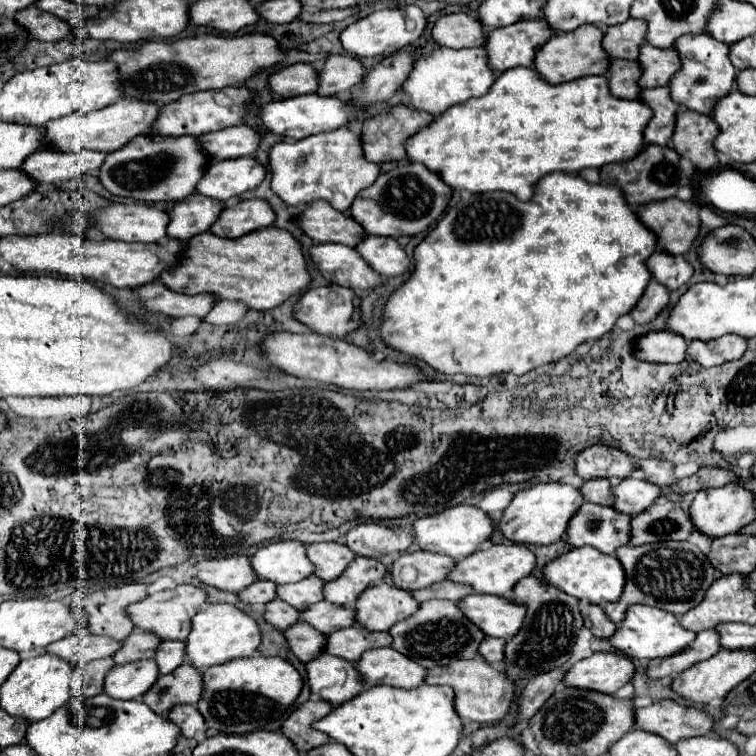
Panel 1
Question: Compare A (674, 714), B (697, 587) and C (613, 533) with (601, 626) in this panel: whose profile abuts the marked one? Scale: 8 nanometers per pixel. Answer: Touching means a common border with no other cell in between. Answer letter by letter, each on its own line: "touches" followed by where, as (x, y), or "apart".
A: apart
B: touches (608, 617)
C: apart

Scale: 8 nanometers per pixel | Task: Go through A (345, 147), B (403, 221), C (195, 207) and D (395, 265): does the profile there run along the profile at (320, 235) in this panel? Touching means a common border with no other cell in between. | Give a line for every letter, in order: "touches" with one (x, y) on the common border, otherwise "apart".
A: touches (327, 203)
B: touches (357, 222)
C: apart
D: touches (360, 241)

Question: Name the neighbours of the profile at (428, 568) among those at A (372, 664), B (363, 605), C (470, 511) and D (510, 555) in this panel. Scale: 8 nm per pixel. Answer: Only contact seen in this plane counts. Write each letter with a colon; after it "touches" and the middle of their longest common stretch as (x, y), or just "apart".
A: apart
B: touches (402, 588)
C: touches (442, 554)
D: touches (451, 570)

